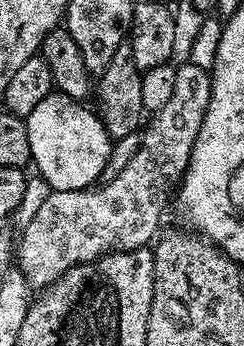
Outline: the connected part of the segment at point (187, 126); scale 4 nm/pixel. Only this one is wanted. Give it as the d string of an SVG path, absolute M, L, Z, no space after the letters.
M181 64L177 68L174 95L170 95L166 107L151 114L148 130L146 125L134 159L116 177L107 178L101 189L48 192L46 203L38 207L34 219L23 226L24 234L18 237L18 268L27 277L29 286L52 285L75 265L97 261L107 253L145 248L161 232L160 220L168 205L168 192L183 182L188 171L190 155L212 94L211 72L205 66L203 69L194 64Z

